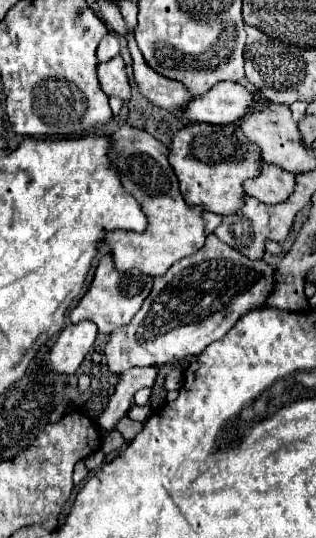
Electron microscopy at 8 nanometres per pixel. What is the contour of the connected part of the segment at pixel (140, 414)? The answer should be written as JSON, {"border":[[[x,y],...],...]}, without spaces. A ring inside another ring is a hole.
{"border":[[[134,405],[130,408],[127,413],[127,416],[135,421],[144,422],[148,419],[151,414],[151,407],[149,405],[139,406]]]}

